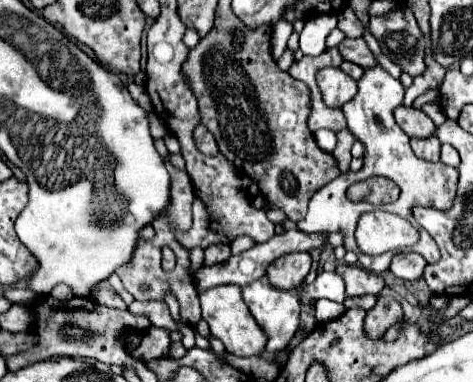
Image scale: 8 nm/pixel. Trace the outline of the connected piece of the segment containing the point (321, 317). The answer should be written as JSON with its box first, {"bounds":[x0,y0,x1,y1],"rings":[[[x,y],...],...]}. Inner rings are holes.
{"bounds":[315,299,345,323],"rings":[[[320,299],[315,303],[315,318],[317,323],[326,323],[337,319],[345,312],[345,307],[328,299]]]}

